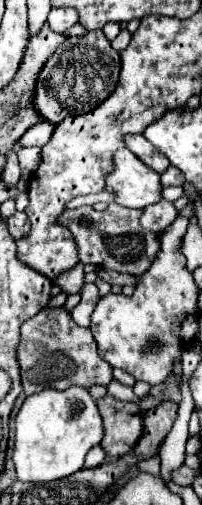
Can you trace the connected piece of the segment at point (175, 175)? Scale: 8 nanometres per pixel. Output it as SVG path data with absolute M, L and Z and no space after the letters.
M170 166L164 174L162 174L162 186L182 186L184 184L184 176L178 168Z

